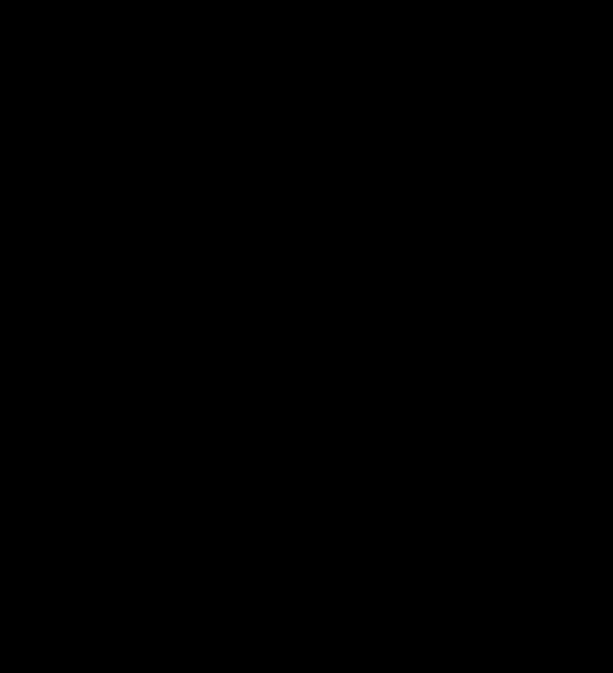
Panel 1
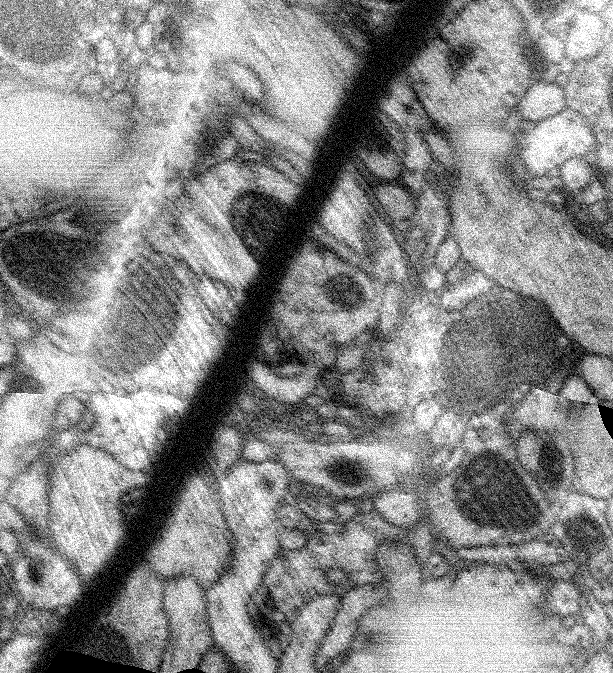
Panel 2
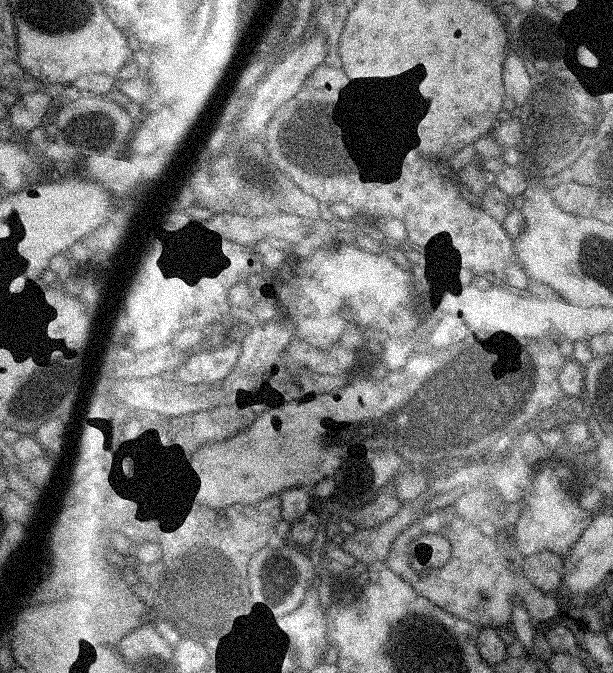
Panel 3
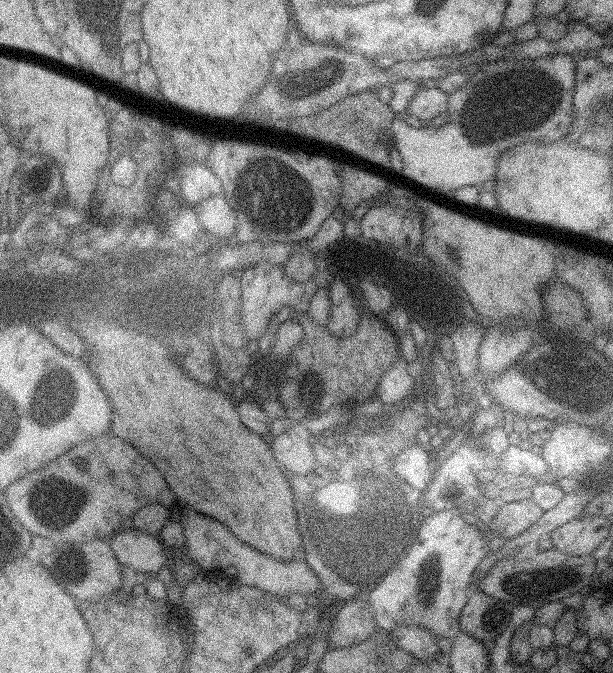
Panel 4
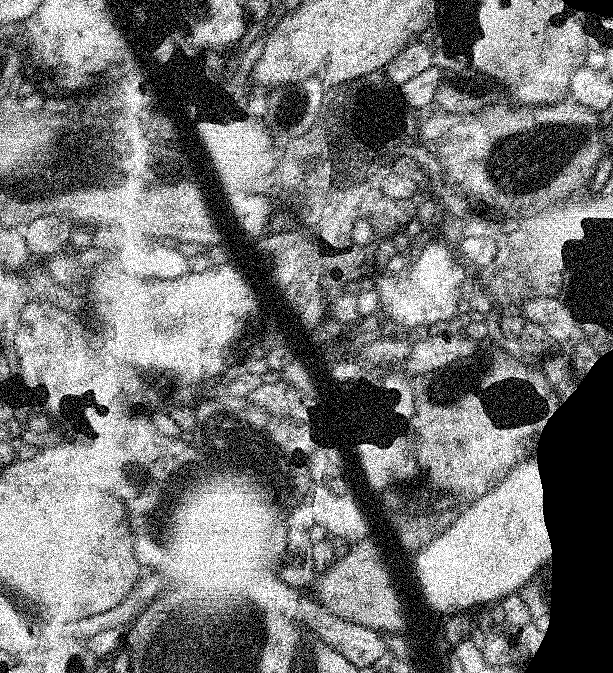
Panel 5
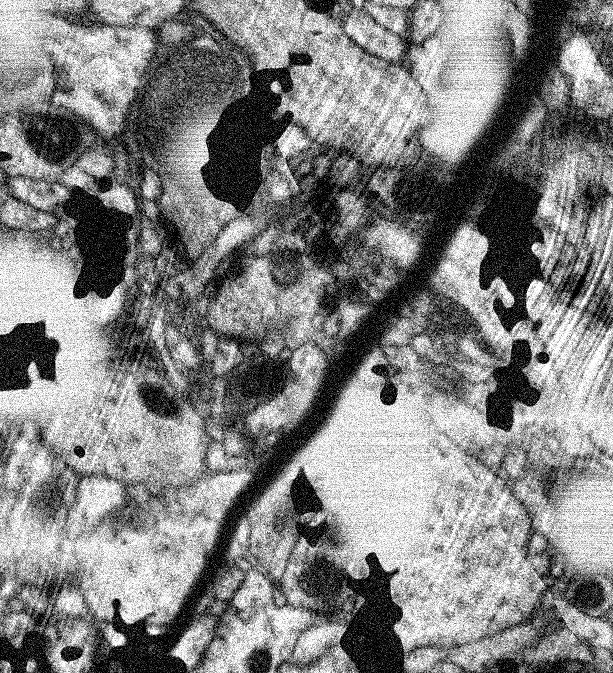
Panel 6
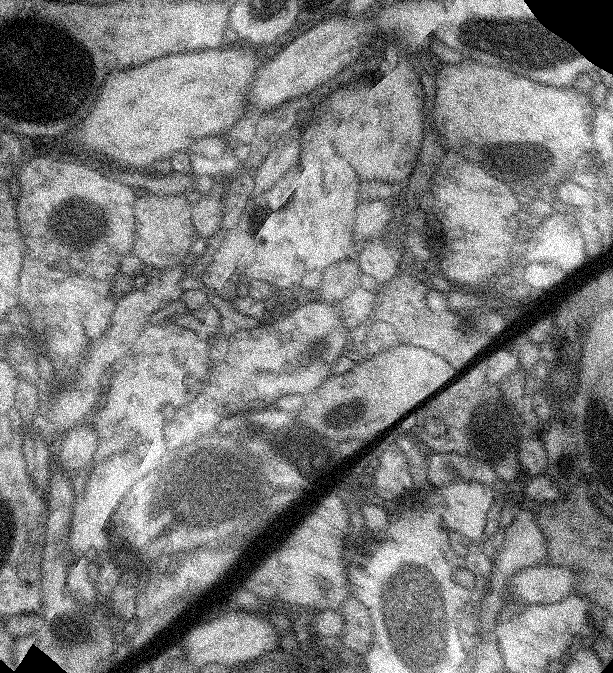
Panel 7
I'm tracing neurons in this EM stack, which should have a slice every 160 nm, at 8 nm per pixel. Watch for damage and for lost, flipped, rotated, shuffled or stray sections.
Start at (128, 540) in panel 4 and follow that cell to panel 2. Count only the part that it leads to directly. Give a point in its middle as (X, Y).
(577, 174)

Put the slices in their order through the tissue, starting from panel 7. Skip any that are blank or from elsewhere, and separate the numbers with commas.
7, 3, 5, 2, 6, 4

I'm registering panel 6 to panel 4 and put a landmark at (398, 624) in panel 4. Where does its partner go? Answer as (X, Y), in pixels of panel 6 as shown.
(111, 14)

